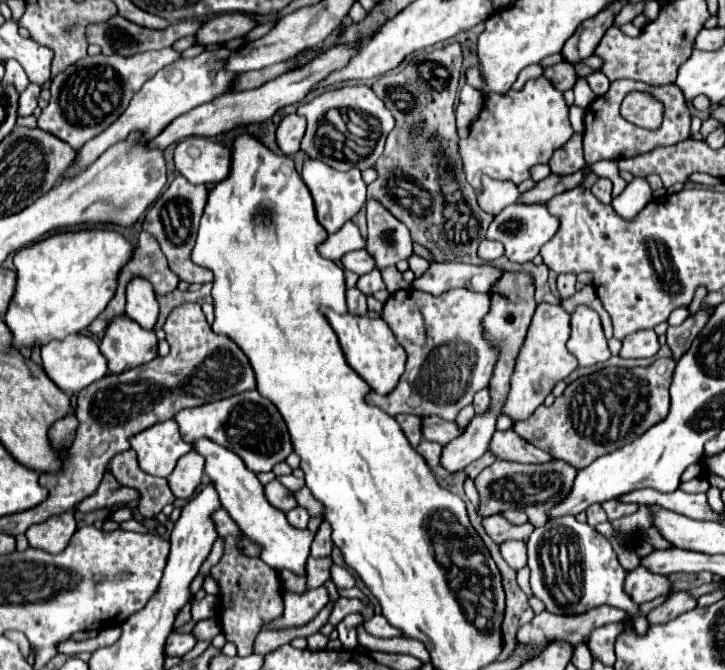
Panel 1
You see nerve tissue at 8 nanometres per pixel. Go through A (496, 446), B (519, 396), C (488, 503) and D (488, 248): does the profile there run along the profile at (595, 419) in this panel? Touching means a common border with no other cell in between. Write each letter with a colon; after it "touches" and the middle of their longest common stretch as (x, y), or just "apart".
A: touches (532, 443)
B: touches (530, 414)
C: touches (566, 462)
D: apart

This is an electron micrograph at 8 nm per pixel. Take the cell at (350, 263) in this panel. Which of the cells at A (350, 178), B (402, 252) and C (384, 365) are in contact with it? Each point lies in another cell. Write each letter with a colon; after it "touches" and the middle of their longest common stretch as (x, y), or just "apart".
A: apart
B: touches (372, 257)
C: apart

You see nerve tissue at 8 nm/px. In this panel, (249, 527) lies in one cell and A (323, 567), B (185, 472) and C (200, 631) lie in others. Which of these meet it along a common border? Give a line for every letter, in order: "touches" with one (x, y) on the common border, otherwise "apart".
A: touches (306, 566)
B: touches (202, 458)
C: apart

